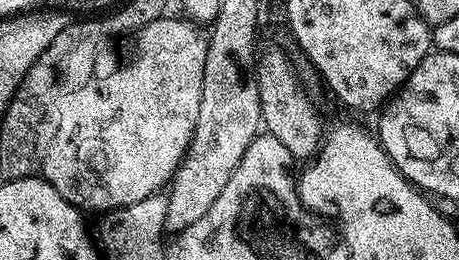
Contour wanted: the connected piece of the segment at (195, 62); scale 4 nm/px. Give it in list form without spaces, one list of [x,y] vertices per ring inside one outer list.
[[[161,16],[152,19],[146,26],[139,25],[133,35],[134,47],[130,50],[130,58],[121,62],[110,48],[103,50],[93,50],[91,46],[83,46],[81,50],[76,50],[74,57],[70,60],[69,71],[71,79],[64,89],[61,102],[58,102],[58,113],[55,124],[49,132],[43,133],[40,138],[40,174],[45,178],[56,192],[64,200],[68,200],[79,210],[89,212],[98,210],[105,212],[124,208],[128,204],[136,204],[136,200],[144,200],[148,196],[159,193],[163,188],[169,187],[171,178],[177,172],[178,166],[182,163],[182,157],[186,154],[186,149],[190,147],[192,136],[196,132],[196,119],[200,116],[200,91],[204,88],[204,60],[206,59],[206,39],[207,35],[202,34],[195,23],[185,17],[167,18]]]

